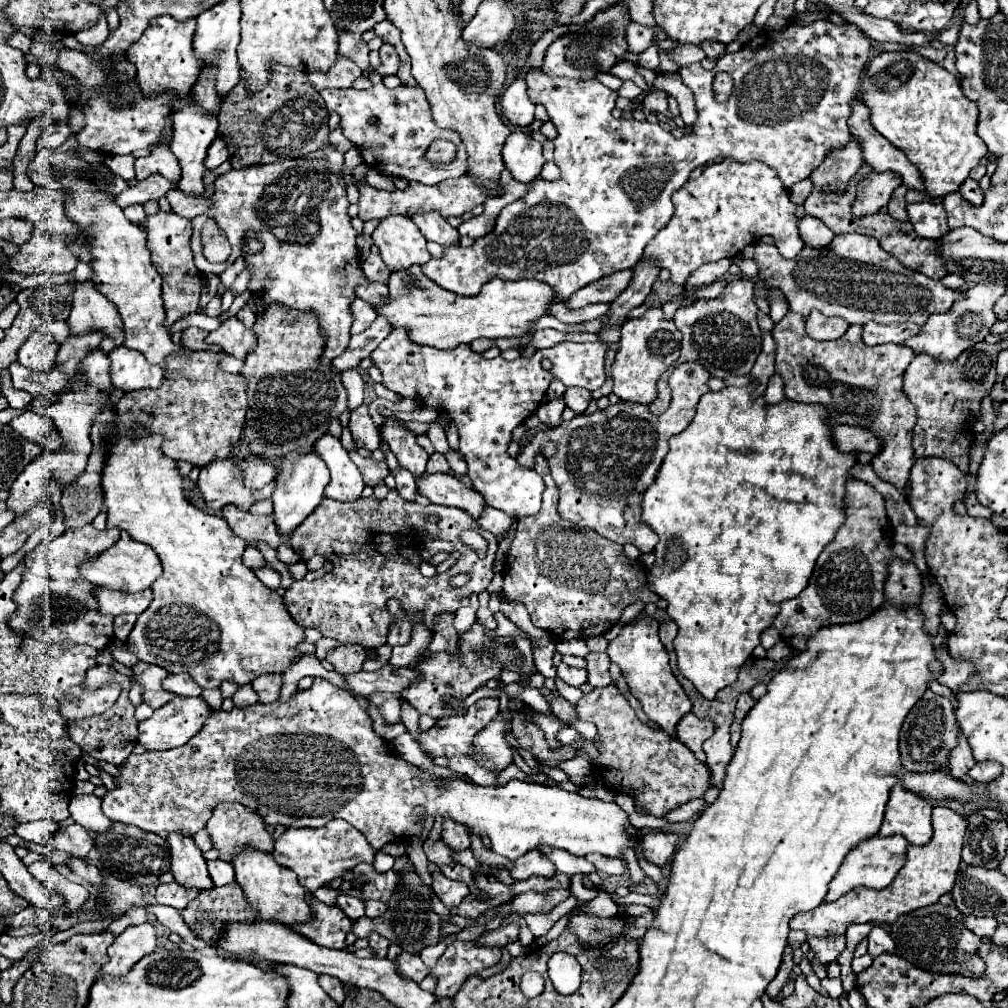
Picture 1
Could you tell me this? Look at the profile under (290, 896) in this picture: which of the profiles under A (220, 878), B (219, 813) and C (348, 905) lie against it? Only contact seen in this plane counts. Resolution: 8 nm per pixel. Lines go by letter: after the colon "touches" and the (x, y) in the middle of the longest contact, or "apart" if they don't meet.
A: touches (234, 871)
B: touches (250, 846)
C: apart

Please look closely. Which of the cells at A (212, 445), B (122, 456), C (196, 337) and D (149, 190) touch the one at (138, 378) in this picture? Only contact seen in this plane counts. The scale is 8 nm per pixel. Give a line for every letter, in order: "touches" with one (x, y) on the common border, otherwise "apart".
A: touches (149, 389)
B: apart
C: apart
D: apart

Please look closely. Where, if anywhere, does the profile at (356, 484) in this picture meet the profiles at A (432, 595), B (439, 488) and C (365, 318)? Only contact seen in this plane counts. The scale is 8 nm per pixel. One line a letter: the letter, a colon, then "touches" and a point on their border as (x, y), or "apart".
A: touches (341, 500)
B: apart
C: apart

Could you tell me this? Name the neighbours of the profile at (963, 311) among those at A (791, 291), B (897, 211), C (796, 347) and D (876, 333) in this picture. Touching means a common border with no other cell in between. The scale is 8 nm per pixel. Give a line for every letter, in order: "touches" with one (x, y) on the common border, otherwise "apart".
A: touches (942, 312)
B: apart
C: touches (910, 348)
D: touches (913, 336)

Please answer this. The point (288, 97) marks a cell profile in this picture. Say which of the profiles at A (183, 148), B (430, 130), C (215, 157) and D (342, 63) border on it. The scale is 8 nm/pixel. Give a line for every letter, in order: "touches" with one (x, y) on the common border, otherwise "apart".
A: touches (217, 124)
B: touches (324, 102)
C: touches (226, 144)
D: touches (311, 84)

